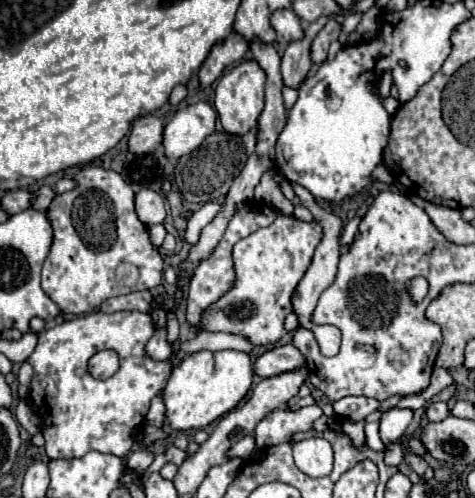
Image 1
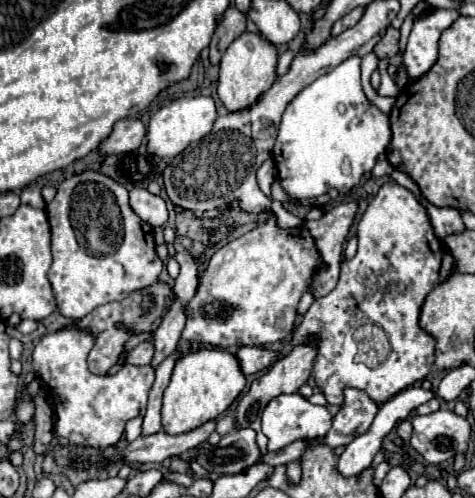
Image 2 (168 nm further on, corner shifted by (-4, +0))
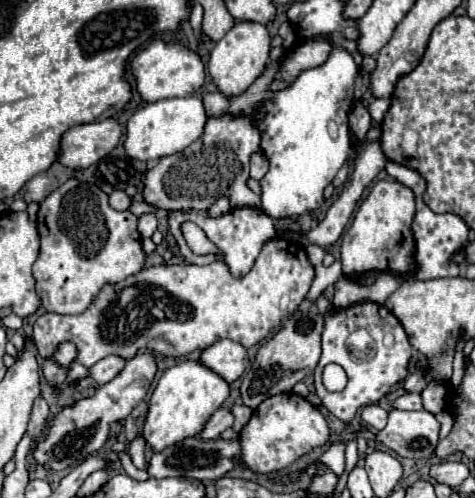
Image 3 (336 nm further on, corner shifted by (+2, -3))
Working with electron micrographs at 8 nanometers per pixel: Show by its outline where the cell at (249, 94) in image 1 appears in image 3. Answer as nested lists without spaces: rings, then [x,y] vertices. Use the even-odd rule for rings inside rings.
[[[238,22],[230,28],[230,32],[222,40],[218,40],[214,50],[210,52],[208,72],[222,94],[238,96],[262,74],[270,58],[268,54],[270,54],[268,28],[258,22]]]

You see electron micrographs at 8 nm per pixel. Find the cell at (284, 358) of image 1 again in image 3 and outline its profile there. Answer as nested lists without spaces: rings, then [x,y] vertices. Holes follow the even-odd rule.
[[[218,340],[202,350],[200,364],[216,372],[220,378],[224,378],[228,384],[238,380],[242,372],[248,366],[248,354],[246,348],[232,340]]]

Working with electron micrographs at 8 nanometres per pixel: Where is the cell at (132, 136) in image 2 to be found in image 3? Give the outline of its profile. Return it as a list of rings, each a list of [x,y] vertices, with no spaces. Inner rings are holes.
[[[116,120],[78,124],[60,138],[58,162],[68,168],[88,168],[104,158],[120,140],[122,126]]]

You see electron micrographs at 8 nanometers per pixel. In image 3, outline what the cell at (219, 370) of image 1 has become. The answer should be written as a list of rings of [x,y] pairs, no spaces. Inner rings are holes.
[[[186,360],[168,368],[160,376],[150,396],[146,424],[142,430],[146,444],[152,448],[152,452],[162,452],[166,450],[166,446],[172,446],[174,442],[182,442],[186,438],[198,436],[206,426],[206,422],[210,420],[210,416],[228,398],[228,394],[230,394],[228,382],[196,360]]]

